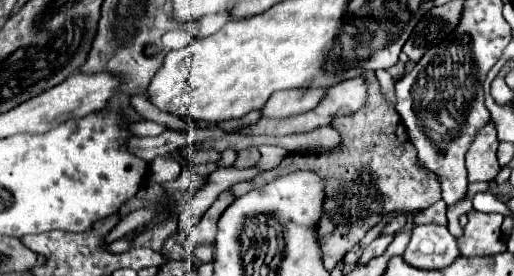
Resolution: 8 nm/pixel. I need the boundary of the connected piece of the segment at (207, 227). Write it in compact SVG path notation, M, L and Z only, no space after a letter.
M229 190L221 192L219 198L211 204L211 208L203 214L203 218L193 226L193 230L189 232L183 248L193 254L193 248L197 244L211 244L215 240L215 232L217 232L217 218L221 216L221 212L229 206L229 202L233 202L233 194L229 194Z

